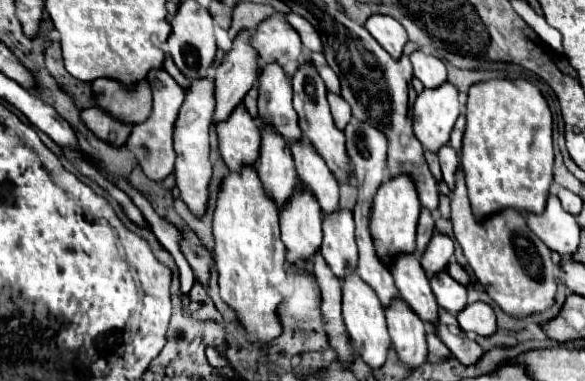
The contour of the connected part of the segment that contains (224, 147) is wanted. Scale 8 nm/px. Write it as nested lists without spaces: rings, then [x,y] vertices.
[[[239,104],[229,120],[217,124],[219,152],[231,172],[241,172],[243,166],[253,166],[259,158],[261,132],[257,122]]]

